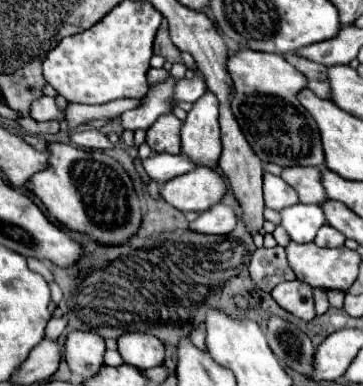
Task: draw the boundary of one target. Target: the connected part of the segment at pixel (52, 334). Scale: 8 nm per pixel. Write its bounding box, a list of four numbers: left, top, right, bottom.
[45,317,67,341]

